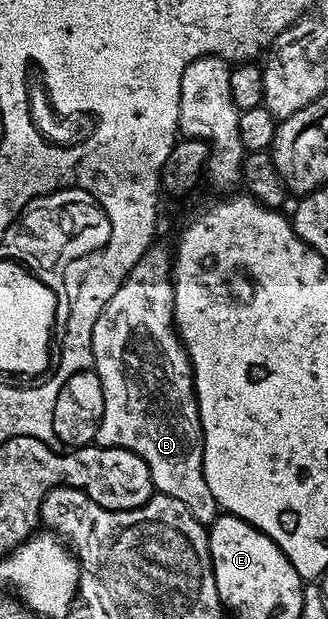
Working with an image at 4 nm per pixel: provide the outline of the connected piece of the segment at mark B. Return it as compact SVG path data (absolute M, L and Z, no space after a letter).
M153 245L141 257L141 261L137 261L137 265L133 265L133 269L129 273L129 277L121 285L121 289L117 289L117 293L113 293L113 297L109 297L109 305L105 305L105 309L101 309L101 317L97 317L97 325L93 325L91 361L93 370L100 377L101 389L104 390L104 415L100 419L94 442L100 447L120 447L121 449L129 449L133 453L137 453L137 457L141 457L141 461L145 461L145 465L149 465L149 473L153 477L153 485L158 494L168 495L177 501L181 501L181 505L185 505L185 509L189 509L189 513L193 513L196 521L204 525L210 525L221 514L221 508L219 502L213 497L213 493L209 490L209 485L205 485L203 430L201 429L201 417L199 416L199 406L195 396L195 378L191 376L191 359L187 356L187 349L183 346L183 341L180 339L178 331L175 330L173 255L168 248L166 251L165 248L159 247L159 245Z

